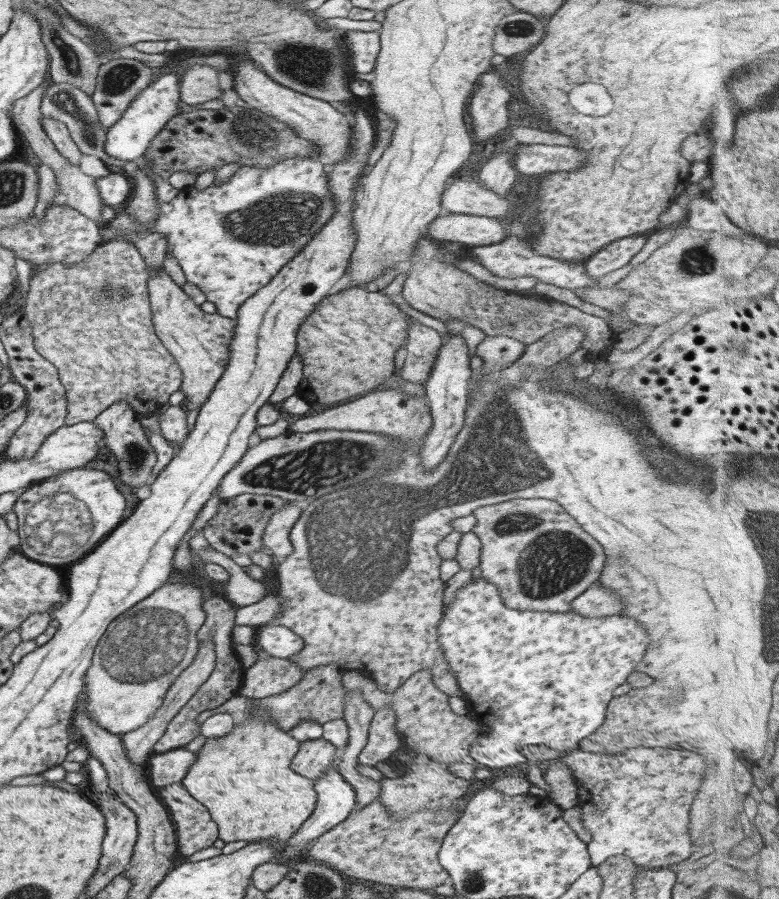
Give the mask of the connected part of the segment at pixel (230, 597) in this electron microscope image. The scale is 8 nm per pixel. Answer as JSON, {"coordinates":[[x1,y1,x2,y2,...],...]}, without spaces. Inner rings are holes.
{"coordinates":[[207,547,205,550,194,551,194,558,202,558,206,563,218,564,229,572,229,592,226,593,226,598,234,606,244,607,250,604,260,602,266,597,266,585,263,579,254,579,243,568,234,563,232,558,225,556,222,552,213,550,212,547]]}

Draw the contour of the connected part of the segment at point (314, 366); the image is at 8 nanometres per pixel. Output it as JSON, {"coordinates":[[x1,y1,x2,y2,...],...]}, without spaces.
{"coordinates":[[363,287,347,288,320,300,314,312,300,324,297,331,297,352,302,358,303,377,297,394,309,403,332,404,350,396,362,396,376,388,383,388,395,372,396,351,408,342,408,325,413,318,400,310,401,297,367,292]]}

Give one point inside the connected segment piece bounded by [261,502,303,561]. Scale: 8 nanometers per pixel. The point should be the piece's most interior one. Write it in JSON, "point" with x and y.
{"point":[276,539]}

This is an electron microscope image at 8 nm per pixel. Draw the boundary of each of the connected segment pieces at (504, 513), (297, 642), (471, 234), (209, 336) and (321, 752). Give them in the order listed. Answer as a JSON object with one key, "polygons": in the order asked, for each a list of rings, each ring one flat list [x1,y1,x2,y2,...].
{"polygons":[[[515,499,487,505,473,512,477,522,473,532,482,544,480,552,481,576,498,587,504,605,520,611,568,612,571,602,590,584,596,583,606,554,602,546,576,524,558,502,548,499]],[[271,624,255,628,252,644,267,656,287,659,304,647,304,640,284,626]],[[451,213,436,216,427,227,427,236,440,242,462,242,470,246,498,244,506,238,506,225,500,219]],[[160,267,158,271,149,269,147,290,151,302,154,330,162,344,175,358,182,371,181,388,186,393,186,411,201,407,222,377,230,361,230,343,234,337,236,319,208,314,186,295,176,282]],[[323,736,314,740,300,742,300,748,298,748,298,752,296,752,296,756,292,760,292,771,316,781,318,778,324,777,327,774,327,769,335,764,336,754,337,748,330,744]]]}

